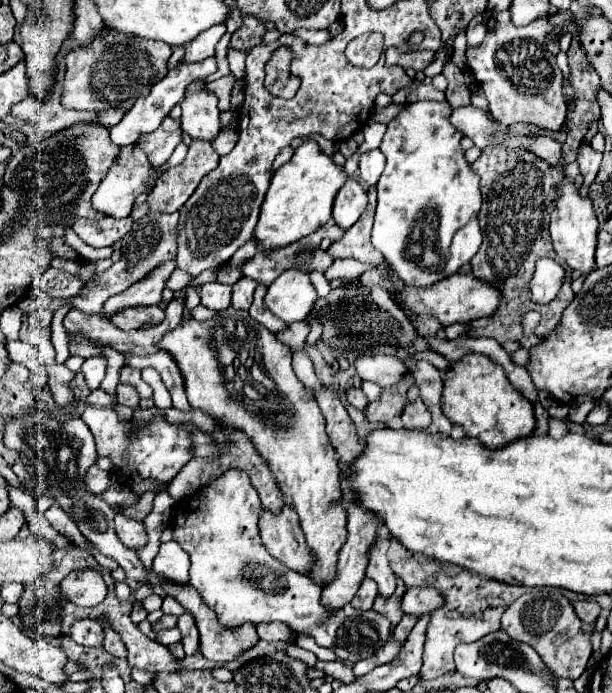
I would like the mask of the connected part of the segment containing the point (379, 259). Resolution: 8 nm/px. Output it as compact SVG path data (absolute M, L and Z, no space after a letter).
M371 187L369 189L369 205L365 213L359 217L359 221L347 229L347 233L341 237L341 241L331 243L327 253L333 259L357 259L361 263L377 265L383 269L383 255L371 245L371 227L373 227L373 215L375 215L375 205L377 205L377 193Z

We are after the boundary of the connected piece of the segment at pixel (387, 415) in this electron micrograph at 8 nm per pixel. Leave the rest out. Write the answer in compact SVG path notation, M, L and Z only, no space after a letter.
M407 375L397 387L385 389L377 401L369 403L369 407L365 409L365 417L369 419L369 423L387 425L393 417L401 415L401 411L405 409L405 403L407 403L409 385L411 385L411 375Z

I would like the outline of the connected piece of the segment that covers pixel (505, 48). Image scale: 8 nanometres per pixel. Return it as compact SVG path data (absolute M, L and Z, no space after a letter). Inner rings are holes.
M503 11L497 15L495 25L489 29L487 37L483 39L483 43L479 47L467 49L467 59L469 59L469 69L473 71L479 87L483 89L487 101L489 101L489 109L493 113L493 117L501 123L501 125L513 125L513 123L533 123L539 125L547 131L559 131L563 127L565 121L565 113L567 113L567 101L563 97L561 85L563 85L563 73L555 63L555 57L547 51L545 47L545 39L547 35L553 33L553 25L547 23L547 17L541 17L525 27L515 27L509 19L509 13Z

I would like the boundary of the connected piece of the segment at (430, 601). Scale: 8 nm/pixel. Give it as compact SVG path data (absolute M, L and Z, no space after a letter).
M409 587L401 599L401 609L411 615L423 615L439 609L443 605L443 597L435 589L419 589L419 587Z

